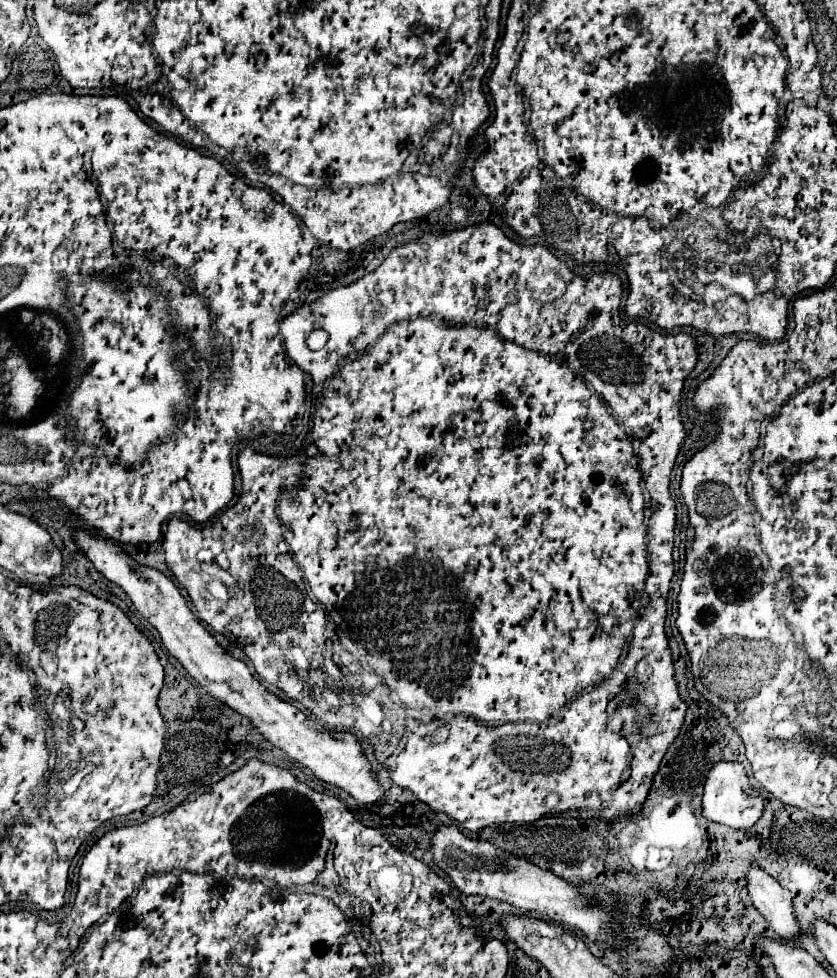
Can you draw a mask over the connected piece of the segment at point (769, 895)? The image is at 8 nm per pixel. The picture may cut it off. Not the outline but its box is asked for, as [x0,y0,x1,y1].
[746,864,802,940]

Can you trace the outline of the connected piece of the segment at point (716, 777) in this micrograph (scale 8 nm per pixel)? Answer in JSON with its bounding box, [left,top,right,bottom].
[702,762,764,830]

